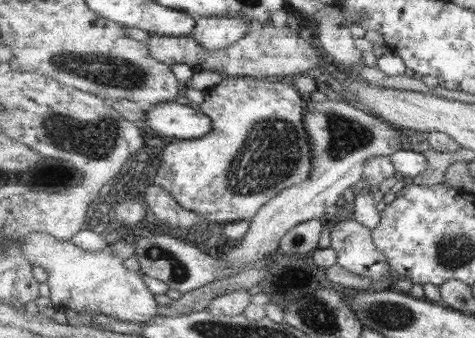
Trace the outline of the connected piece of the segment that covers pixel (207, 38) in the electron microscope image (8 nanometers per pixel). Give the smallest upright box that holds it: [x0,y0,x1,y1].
[191,17,250,49]

